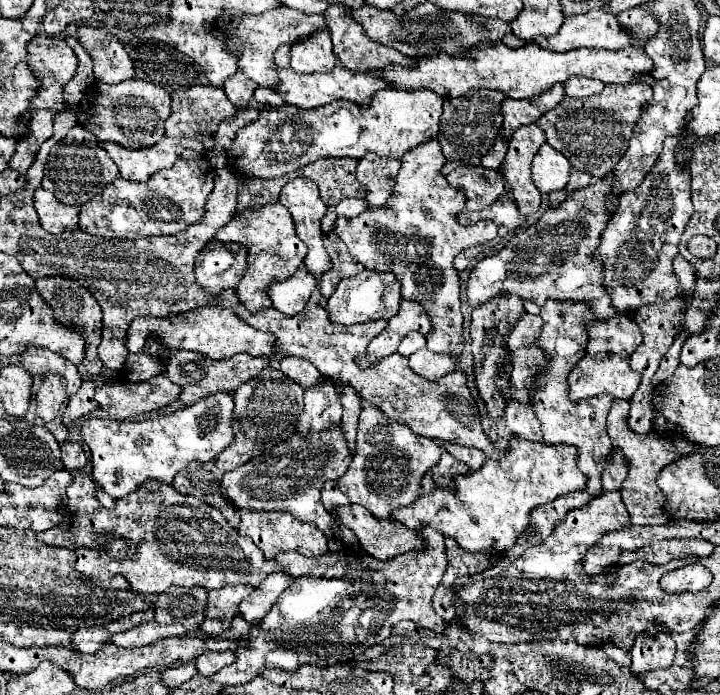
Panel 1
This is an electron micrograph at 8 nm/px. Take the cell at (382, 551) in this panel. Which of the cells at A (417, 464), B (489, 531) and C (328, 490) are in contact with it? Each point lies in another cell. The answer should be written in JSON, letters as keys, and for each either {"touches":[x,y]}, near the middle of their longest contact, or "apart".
{"A":{"touches":[371,513]},"B":{"touches":[404,524]},"C":{"touches":[339,505]}}

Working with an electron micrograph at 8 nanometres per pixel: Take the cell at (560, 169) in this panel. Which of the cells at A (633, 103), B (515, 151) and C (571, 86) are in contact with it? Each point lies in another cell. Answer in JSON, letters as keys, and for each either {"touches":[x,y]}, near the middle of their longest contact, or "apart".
{"A":{"touches":[560,152]},"B":{"touches":[530,172]},"C":"apart"}

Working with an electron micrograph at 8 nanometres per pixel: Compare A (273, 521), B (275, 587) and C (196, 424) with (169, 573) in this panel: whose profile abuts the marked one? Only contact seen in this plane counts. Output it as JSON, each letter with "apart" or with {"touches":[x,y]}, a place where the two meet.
{"A":{"touches":[278,553]},"B":{"touches":[275,572]},"C":{"touches":[142,483]}}

